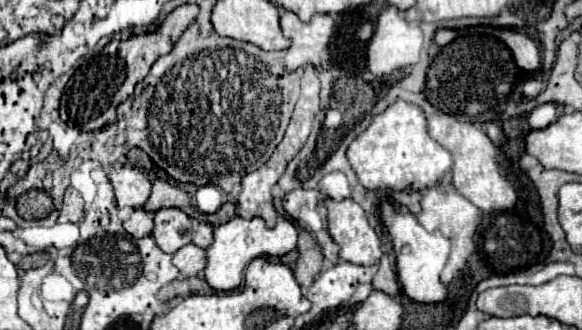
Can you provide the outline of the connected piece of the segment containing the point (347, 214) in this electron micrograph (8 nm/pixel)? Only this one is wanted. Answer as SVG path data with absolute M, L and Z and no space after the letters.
M326 197L322 203L328 209L328 231L330 231L332 239L340 245L340 259L354 263L354 265L374 265L382 257L380 239L378 239L376 231L370 227L364 209L352 199L334 201L334 199Z

